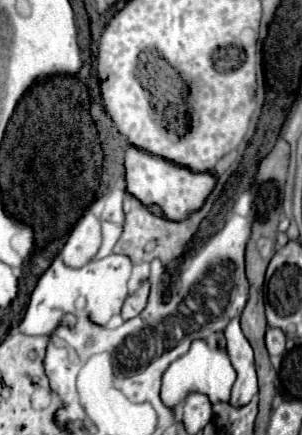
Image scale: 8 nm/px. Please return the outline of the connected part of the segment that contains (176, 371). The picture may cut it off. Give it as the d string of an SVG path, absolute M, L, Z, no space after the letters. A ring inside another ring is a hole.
M195 339L191 343L191 349L175 359L167 371L163 373L163 385L161 385L161 401L171 407L171 409L177 409L185 397L193 391L199 391L199 393L205 393L209 397L211 403L217 403L217 401L229 401L231 397L231 387L235 383L235 369L227 357L227 351L221 349L221 347L209 347L207 341L203 339Z

